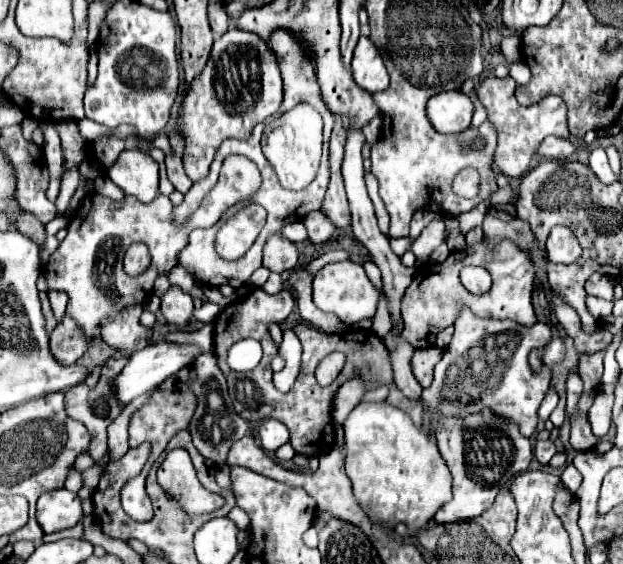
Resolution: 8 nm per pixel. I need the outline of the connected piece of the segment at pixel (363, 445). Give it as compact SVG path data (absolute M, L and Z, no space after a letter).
M361 402L343 422L345 444L347 444L347 476L353 482L353 494L357 502L367 510L367 514L393 528L399 522L405 522L409 530L423 528L433 514L451 500L451 472L441 458L437 444L421 428L413 424L409 414L389 406L387 402Z

